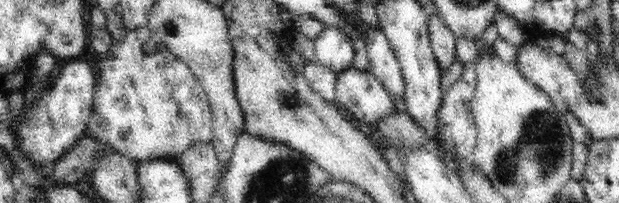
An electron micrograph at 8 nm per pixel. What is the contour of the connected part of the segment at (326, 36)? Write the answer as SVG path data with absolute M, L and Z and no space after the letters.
M326 25L317 39L314 39L314 53L315 58L325 67L337 73L353 65L356 48L352 39L342 29Z

